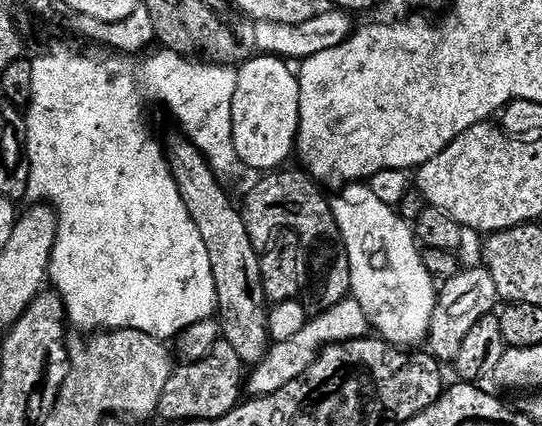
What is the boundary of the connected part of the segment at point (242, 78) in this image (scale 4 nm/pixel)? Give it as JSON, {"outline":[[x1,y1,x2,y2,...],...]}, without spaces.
{"outline":[[278,56,251,57,235,69,236,89,232,98,232,141,237,161,257,174,283,169,293,155,300,125,300,82,295,71]]}

